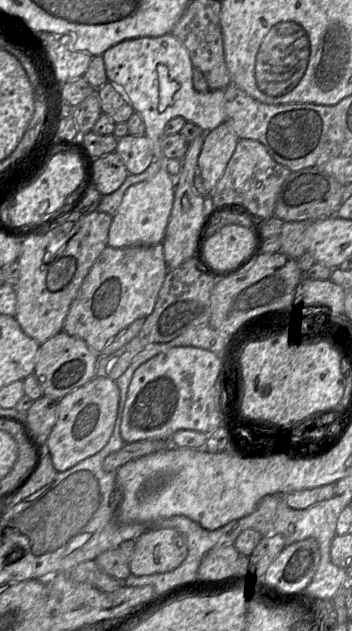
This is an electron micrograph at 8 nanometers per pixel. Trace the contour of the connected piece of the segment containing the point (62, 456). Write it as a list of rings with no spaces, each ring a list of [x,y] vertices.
[[[96,376],[58,400],[57,419],[45,443],[53,465],[64,472],[89,458],[108,443],[119,415],[119,389],[114,380]]]

